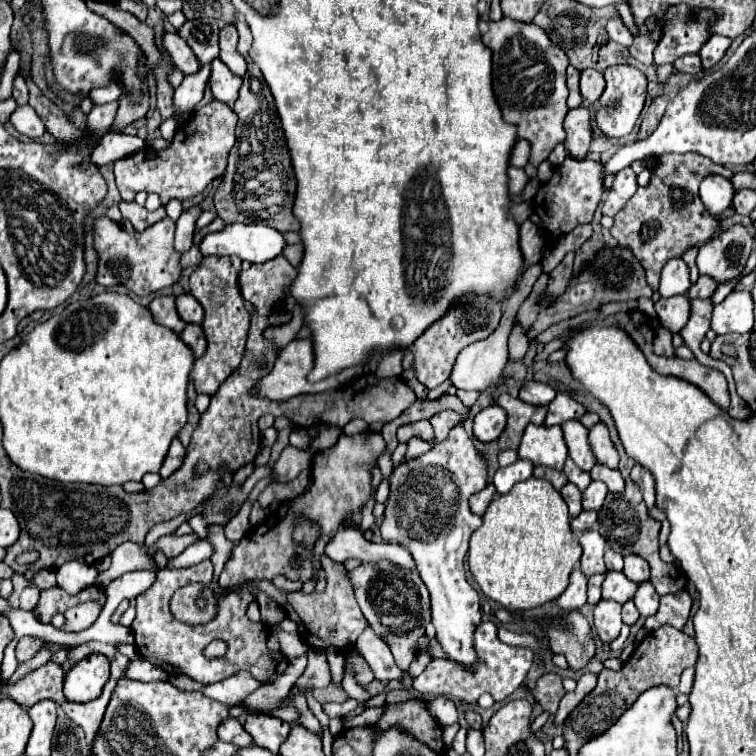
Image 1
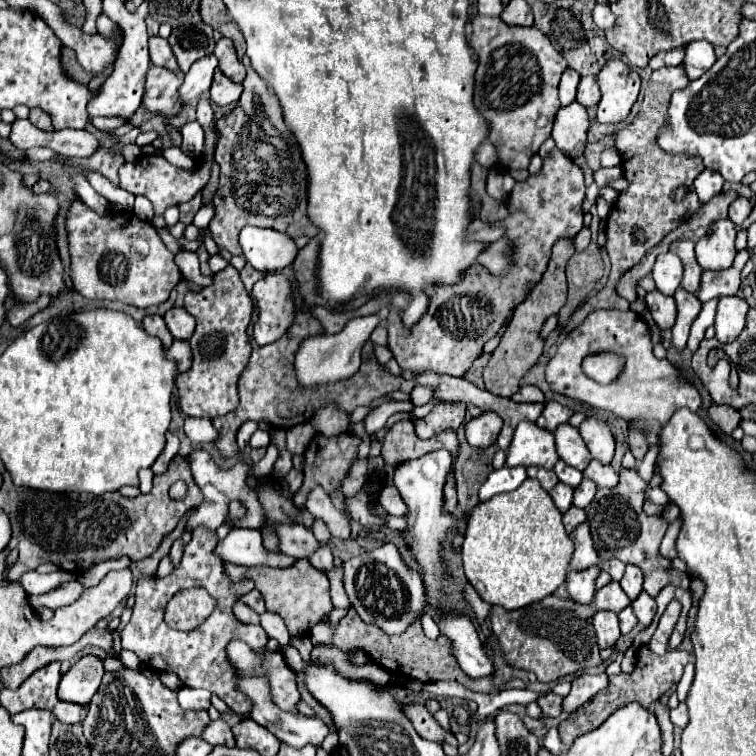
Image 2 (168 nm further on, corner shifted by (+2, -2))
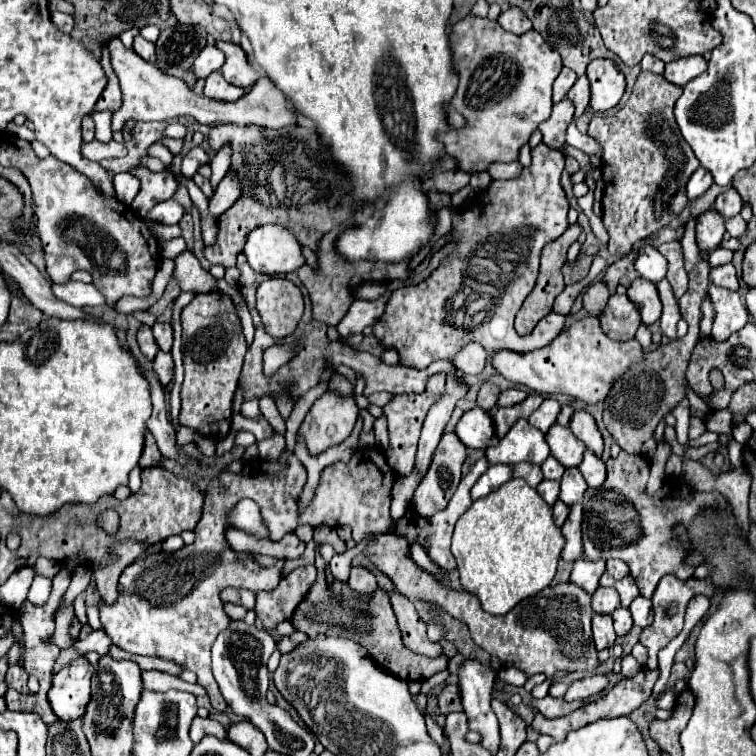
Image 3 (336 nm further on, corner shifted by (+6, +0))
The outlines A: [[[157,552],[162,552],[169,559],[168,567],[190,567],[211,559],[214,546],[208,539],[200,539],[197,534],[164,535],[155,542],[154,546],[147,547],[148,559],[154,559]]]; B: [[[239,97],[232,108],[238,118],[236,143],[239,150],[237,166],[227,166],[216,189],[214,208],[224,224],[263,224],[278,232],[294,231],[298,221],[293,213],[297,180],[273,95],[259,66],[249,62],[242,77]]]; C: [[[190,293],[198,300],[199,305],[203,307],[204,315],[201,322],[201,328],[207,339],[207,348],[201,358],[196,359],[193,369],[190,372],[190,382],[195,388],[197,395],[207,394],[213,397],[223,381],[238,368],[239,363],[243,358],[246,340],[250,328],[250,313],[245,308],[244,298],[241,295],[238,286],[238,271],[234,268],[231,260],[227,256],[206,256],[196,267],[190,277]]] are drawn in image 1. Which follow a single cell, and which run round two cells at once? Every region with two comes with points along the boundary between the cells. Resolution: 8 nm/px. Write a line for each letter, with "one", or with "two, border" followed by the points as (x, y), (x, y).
A: two, border (199, 539), (193, 541), (181, 553), (169, 559)
B: one
C: one

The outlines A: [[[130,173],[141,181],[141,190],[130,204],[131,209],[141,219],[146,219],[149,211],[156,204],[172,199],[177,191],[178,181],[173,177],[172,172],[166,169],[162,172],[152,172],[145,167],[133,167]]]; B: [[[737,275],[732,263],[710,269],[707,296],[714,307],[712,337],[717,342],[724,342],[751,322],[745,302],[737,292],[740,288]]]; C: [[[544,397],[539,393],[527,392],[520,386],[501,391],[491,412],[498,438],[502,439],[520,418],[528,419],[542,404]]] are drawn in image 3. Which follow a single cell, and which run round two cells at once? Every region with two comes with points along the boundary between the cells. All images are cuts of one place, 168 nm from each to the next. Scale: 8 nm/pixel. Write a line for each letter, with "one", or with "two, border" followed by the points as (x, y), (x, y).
A: one
B: two, border (710, 283), (723, 287), (736, 291)
C: two, border (528, 392), (526, 397), (517, 403), (507, 406), (496, 406)

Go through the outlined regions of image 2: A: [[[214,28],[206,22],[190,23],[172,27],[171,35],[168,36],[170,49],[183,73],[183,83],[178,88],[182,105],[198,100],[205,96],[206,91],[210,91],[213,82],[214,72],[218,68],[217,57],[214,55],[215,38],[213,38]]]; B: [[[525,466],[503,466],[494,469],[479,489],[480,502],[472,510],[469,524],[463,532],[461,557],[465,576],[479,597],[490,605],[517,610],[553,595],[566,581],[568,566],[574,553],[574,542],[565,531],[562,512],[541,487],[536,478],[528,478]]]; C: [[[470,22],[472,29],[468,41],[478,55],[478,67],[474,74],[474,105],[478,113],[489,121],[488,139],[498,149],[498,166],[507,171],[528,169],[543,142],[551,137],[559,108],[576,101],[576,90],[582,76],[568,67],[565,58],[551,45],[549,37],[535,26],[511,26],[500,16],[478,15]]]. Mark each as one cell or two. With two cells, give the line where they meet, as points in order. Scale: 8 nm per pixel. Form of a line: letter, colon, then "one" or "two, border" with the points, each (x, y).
A: two, border (213, 54), (200, 57), (183, 74)
B: two, border (527, 478), (510, 491), (497, 493), (486, 501), (480, 501)
C: two, border (568, 67), (562, 72), (557, 87), (558, 100), (561, 106)

